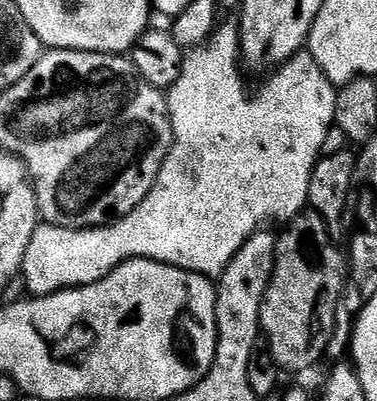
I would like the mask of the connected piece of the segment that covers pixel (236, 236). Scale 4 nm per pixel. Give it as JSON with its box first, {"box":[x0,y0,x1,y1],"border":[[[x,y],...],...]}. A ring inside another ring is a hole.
{"box":[20,23,338,296],"border":[[[224,23],[215,30],[207,43],[193,48],[183,58],[180,77],[176,81],[176,85],[168,88],[166,107],[170,111],[170,123],[174,126],[174,144],[170,147],[164,165],[160,165],[160,173],[156,177],[148,197],[144,197],[144,201],[140,201],[140,205],[136,205],[136,209],[132,209],[132,213],[128,213],[114,223],[107,223],[104,227],[85,227],[82,231],[77,231],[71,227],[57,227],[47,222],[39,225],[32,233],[32,241],[28,241],[28,253],[24,253],[24,261],[20,272],[21,278],[23,280],[26,278],[26,287],[30,290],[29,294],[31,296],[51,295],[57,291],[65,291],[67,287],[92,285],[96,281],[108,277],[108,273],[112,273],[121,263],[126,263],[130,259],[151,259],[157,263],[167,263],[169,267],[179,267],[197,275],[218,277],[221,276],[223,269],[230,264],[232,257],[236,257],[236,253],[240,253],[244,241],[251,239],[258,230],[265,228],[267,225],[274,225],[270,223],[276,222],[277,219],[289,221],[295,215],[302,214],[307,206],[308,181],[312,181],[312,169],[318,163],[321,156],[321,146],[324,145],[330,128],[334,126],[336,97],[338,96],[335,84],[328,81],[324,69],[320,69],[320,65],[316,65],[316,61],[311,55],[299,53],[277,68],[265,80],[267,83],[255,95],[250,95],[249,89],[246,88],[247,76],[244,74],[244,64],[242,62],[242,36],[235,24],[233,27],[230,23]]]}

